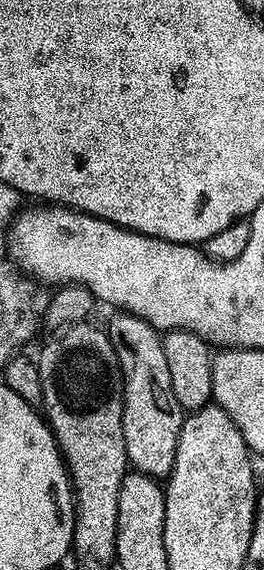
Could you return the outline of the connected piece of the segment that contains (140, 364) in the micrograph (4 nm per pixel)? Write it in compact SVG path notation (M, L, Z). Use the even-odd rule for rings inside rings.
M128 311L113 315L116 316L106 323L106 330L118 353L124 374L122 433L126 441L128 462L139 474L151 475L160 481L172 474L178 437L186 412L182 405L178 405L178 397L174 397L174 384L170 382L170 369L166 366L161 332L142 321L142 317Z

